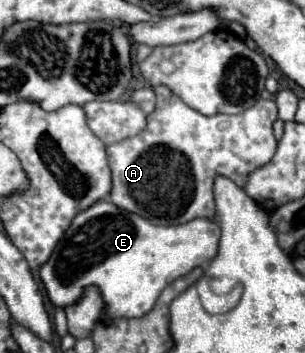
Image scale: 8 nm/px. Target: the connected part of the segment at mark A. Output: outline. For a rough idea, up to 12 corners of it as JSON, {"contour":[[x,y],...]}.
{"contour":[[165,85],[107,145],[109,201],[157,225],[215,217],[213,179],[269,163],[277,105],[207,117]]}

